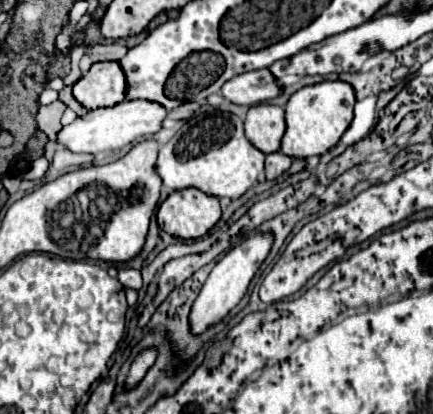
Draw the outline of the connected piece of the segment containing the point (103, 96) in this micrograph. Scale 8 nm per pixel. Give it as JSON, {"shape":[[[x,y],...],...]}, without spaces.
{"shape":[[[116,61],[94,63],[72,87],[74,99],[86,109],[114,107],[124,101],[124,91],[126,79]]]}

